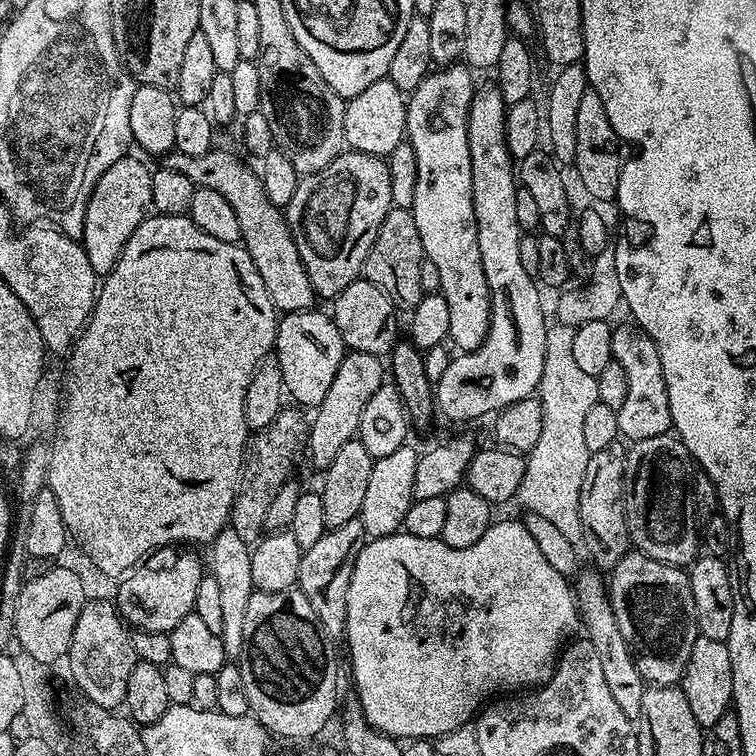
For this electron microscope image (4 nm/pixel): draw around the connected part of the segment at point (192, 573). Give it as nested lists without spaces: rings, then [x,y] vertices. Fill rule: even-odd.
[[[169,546],[158,548],[151,553],[143,562],[136,565],[119,581],[114,603],[121,620],[125,625],[141,632],[170,633],[182,618],[193,615],[195,599],[198,595],[199,583],[205,578],[205,561],[195,556],[193,549],[188,546]]]

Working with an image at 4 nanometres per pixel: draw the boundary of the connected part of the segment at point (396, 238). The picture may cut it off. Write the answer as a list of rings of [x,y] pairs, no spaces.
[[[393,206],[386,218],[382,218],[378,238],[374,246],[370,246],[370,254],[366,254],[362,276],[363,279],[374,282],[378,290],[385,292],[397,309],[411,310],[416,308],[420,299],[426,295],[421,281],[421,269],[425,260],[422,234],[418,234],[418,226],[414,226],[411,208]]]

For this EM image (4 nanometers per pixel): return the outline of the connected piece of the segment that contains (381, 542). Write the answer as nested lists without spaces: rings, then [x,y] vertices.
[[[497,519],[486,530],[486,534],[482,534],[482,538],[474,542],[474,546],[465,548],[446,546],[446,542],[439,538],[414,538],[403,530],[395,532],[393,536],[369,539],[354,562],[354,574],[350,574],[350,590],[346,590],[344,640],[348,644],[348,664],[352,667],[355,699],[360,701],[364,717],[366,722],[370,722],[370,726],[400,742],[445,736],[450,730],[458,730],[458,726],[469,723],[481,711],[485,702],[501,694],[535,690],[547,684],[554,674],[562,649],[573,639],[572,631],[575,628],[578,628],[578,609],[569,577],[558,574],[558,570],[554,570],[554,566],[546,562],[542,550],[538,550],[538,542],[530,538],[530,532],[519,519]]]

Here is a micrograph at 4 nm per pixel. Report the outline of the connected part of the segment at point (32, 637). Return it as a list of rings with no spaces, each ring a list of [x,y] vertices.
[[[52,566],[49,572],[33,580],[25,579],[14,606],[14,640],[19,651],[31,654],[49,666],[55,665],[55,660],[63,661],[70,650],[74,626],[78,626],[78,614],[82,614],[85,603],[82,578],[78,578],[72,568]]]

